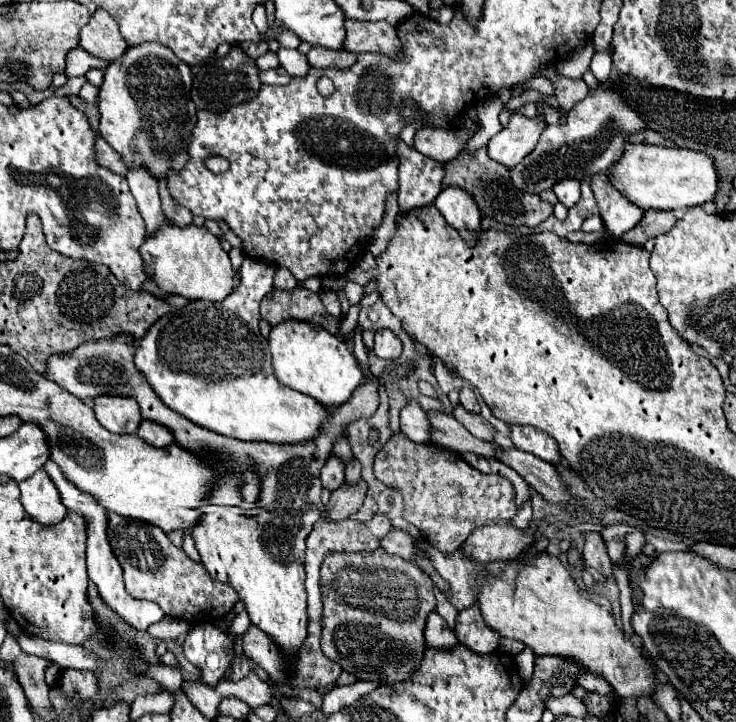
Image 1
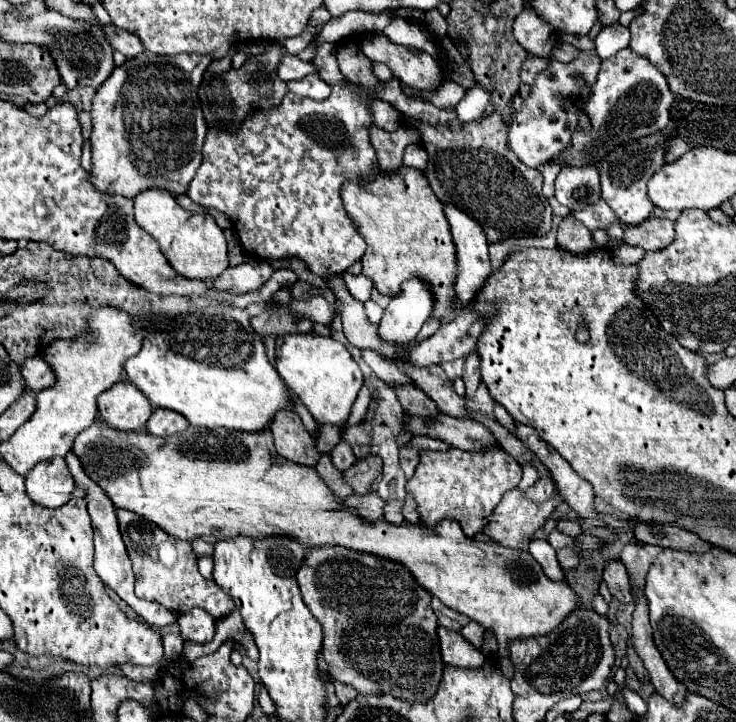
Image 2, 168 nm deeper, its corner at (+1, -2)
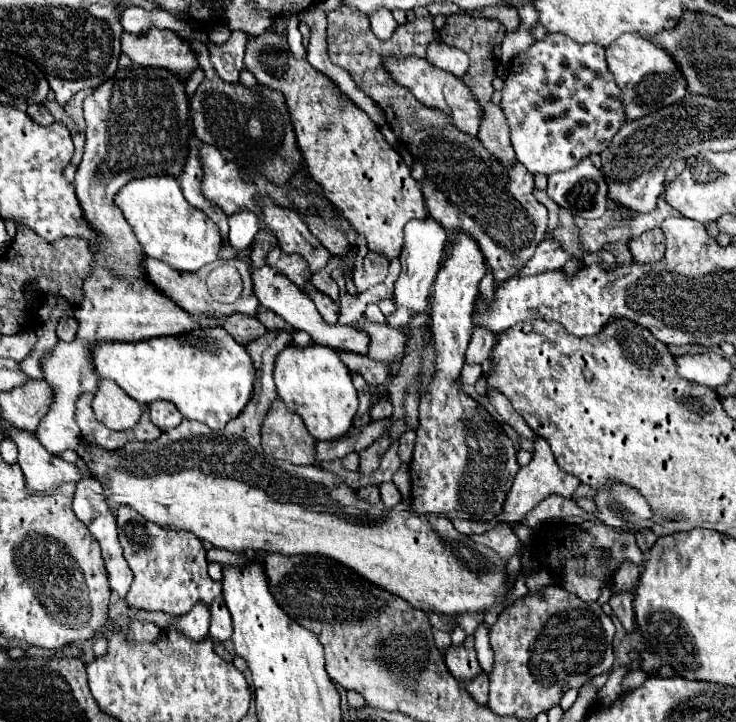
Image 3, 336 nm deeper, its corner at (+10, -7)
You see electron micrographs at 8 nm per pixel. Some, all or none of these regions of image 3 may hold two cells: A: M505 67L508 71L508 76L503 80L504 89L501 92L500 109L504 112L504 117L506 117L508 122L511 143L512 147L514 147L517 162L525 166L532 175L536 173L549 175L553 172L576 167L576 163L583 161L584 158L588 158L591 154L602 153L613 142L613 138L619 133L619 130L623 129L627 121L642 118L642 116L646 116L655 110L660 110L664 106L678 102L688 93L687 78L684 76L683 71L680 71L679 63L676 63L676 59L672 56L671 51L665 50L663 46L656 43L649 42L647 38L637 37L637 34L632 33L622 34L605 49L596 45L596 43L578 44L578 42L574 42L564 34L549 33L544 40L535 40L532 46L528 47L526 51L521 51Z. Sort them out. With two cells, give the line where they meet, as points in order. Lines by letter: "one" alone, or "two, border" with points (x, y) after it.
A: two, border (605, 49), (608, 69), (622, 91), (622, 106), (627, 120)

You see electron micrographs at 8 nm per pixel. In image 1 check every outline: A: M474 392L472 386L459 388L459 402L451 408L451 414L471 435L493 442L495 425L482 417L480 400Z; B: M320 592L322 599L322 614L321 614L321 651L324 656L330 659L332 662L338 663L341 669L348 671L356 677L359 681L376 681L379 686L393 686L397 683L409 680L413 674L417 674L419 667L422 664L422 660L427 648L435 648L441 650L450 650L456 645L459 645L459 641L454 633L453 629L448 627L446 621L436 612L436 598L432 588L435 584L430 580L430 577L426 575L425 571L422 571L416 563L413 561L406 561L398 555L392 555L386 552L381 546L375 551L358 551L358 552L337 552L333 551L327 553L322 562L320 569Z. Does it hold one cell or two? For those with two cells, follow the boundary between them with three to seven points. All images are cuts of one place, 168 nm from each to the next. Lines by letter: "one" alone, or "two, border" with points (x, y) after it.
A: two, border (459, 401), (468, 410), (480, 414)
B: two, border (435, 610), (427, 618), (423, 632), (427, 647)

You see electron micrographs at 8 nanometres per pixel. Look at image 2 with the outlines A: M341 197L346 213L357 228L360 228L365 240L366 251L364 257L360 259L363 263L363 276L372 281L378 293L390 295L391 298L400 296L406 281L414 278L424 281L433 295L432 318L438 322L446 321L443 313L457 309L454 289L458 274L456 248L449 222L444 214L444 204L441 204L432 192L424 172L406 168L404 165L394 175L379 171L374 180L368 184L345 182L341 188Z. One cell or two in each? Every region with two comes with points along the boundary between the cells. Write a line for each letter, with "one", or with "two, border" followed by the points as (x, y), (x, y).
A: one

